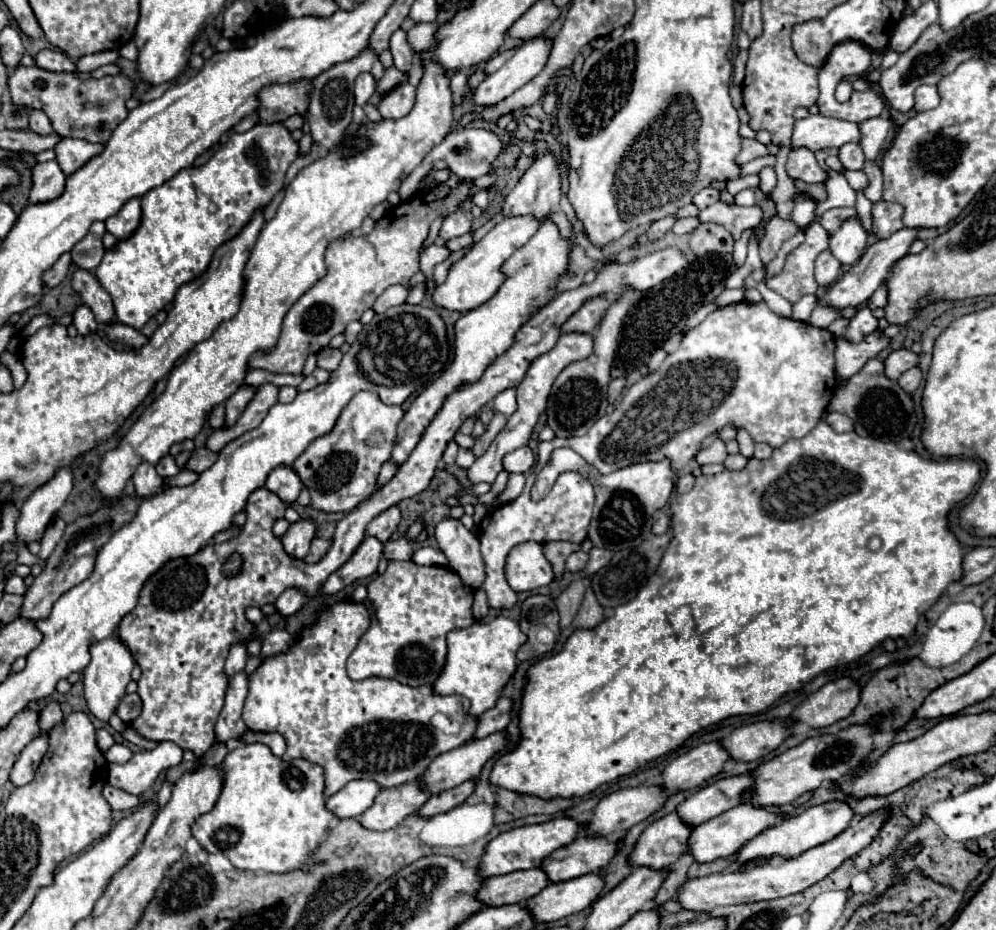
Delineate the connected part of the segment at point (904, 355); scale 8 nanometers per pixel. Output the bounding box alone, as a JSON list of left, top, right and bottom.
[885,349,917,379]

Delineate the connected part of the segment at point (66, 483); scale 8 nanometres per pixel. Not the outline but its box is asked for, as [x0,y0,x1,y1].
[15,467,71,545]

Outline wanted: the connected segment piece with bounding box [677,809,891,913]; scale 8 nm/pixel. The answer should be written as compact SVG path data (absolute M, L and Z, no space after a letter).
M877 809L869 815L863 815L855 819L843 833L833 837L827 843L821 843L799 857L793 859L773 859L771 863L763 867L747 867L747 869L737 869L737 871L725 871L725 873L715 873L707 875L701 879L689 879L681 891L677 893L677 901L681 903L683 909L693 909L693 911L713 911L719 905L737 905L737 903L753 903L753 901L767 901L767 899L777 899L777 897L787 897L793 893L799 893L813 883L825 879L833 869L837 869L845 859L857 855L861 849L865 849L881 831L885 821L889 819L891 811L889 809Z

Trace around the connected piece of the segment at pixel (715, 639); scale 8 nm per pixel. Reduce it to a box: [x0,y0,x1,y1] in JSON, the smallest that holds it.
[489,419,979,799]

